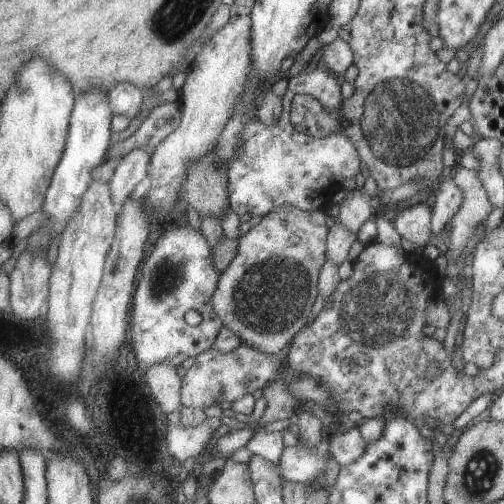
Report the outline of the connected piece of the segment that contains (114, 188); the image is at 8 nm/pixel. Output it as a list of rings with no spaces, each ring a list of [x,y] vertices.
[[[143,148],[134,149],[118,160],[113,177],[108,183],[113,204],[121,205],[146,176],[150,154]]]

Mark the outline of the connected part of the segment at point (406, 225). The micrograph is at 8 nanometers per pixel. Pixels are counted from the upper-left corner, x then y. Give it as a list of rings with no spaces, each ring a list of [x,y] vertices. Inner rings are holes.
[[[417,202],[406,210],[398,212],[391,222],[400,238],[417,245],[418,251],[428,244],[432,234],[430,230],[432,212],[428,209],[426,204]]]

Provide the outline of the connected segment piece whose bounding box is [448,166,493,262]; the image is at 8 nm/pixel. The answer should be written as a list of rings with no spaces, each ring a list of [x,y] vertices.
[[[461,166],[450,172],[452,182],[463,194],[461,207],[451,218],[452,228],[448,232],[448,248],[451,249],[451,259],[455,262],[465,248],[468,237],[475,232],[477,224],[485,221],[493,208],[477,173]]]

